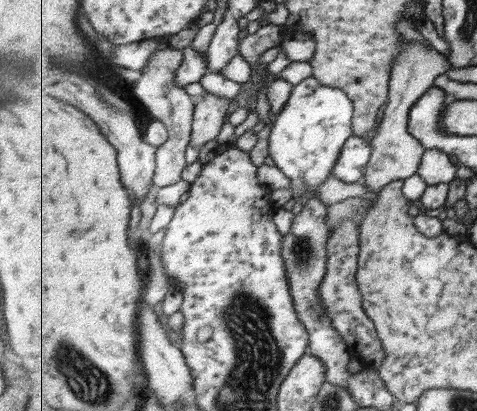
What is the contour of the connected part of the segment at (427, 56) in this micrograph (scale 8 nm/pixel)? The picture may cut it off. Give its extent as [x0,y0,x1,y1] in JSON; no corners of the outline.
[365,40,453,194]

